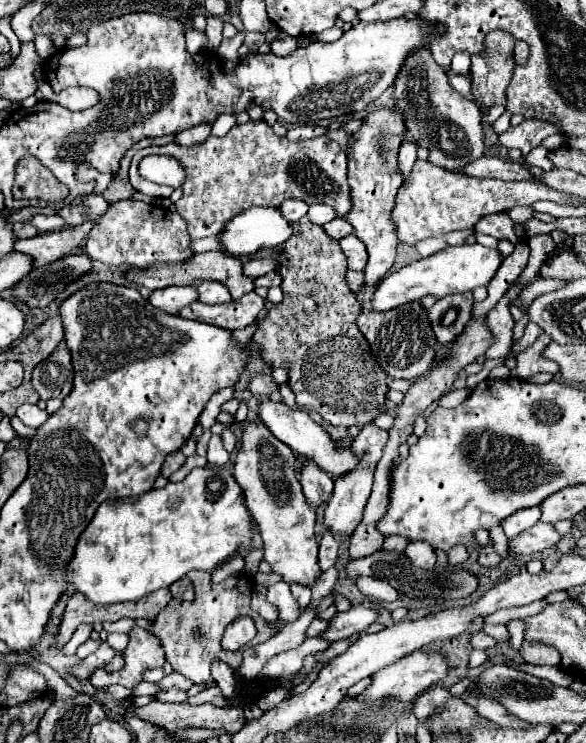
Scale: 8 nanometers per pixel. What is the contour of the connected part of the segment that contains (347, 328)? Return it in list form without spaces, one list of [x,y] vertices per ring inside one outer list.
[[[301,217],[297,223],[291,223],[291,229],[293,229],[293,235],[283,245],[251,255],[251,259],[259,259],[259,257],[269,257],[277,253],[275,271],[283,279],[281,289],[285,295],[281,305],[271,307],[271,311],[263,319],[257,321],[257,329],[251,341],[257,343],[261,355],[265,355],[263,361],[269,367],[289,369],[287,383],[289,387],[293,383],[293,393],[301,409],[319,413],[331,425],[363,427],[377,419],[379,413],[375,413],[375,409],[379,409],[379,405],[385,403],[387,373],[379,369],[379,363],[375,361],[369,345],[365,343],[365,337],[359,333],[355,325],[355,319],[361,313],[361,305],[345,281],[347,257],[343,255],[339,243],[327,237],[327,233],[319,225],[313,225],[307,217]]]

